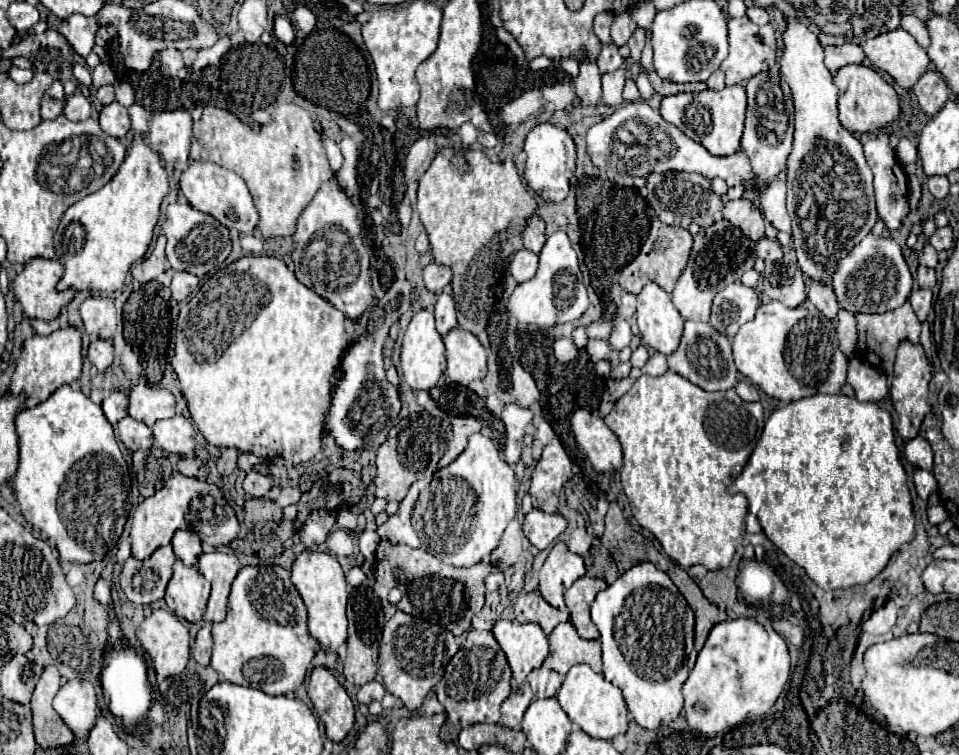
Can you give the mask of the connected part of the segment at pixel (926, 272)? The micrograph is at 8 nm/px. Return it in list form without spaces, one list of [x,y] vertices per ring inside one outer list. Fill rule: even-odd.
[[[918,267],[918,283],[920,287],[926,287],[926,289],[932,289],[936,285],[936,273],[934,269],[928,269],[928,267]]]

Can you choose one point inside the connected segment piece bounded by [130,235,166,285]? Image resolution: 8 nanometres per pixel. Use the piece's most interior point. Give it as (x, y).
(150, 267)

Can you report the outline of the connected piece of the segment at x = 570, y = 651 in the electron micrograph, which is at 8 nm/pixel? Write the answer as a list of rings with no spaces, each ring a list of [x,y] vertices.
[[[560,623],[550,635],[550,653],[544,661],[544,667],[566,675],[572,665],[588,663],[596,673],[602,671],[600,641],[582,639],[572,623]]]

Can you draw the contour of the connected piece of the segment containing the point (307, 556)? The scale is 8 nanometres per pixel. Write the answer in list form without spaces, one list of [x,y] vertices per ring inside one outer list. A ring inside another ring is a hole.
[[[302,551],[296,555],[292,563],[292,583],[306,603],[310,635],[320,643],[322,649],[336,651],[340,645],[346,643],[346,629],[348,629],[348,621],[346,621],[348,585],[344,579],[342,565],[330,553]]]

